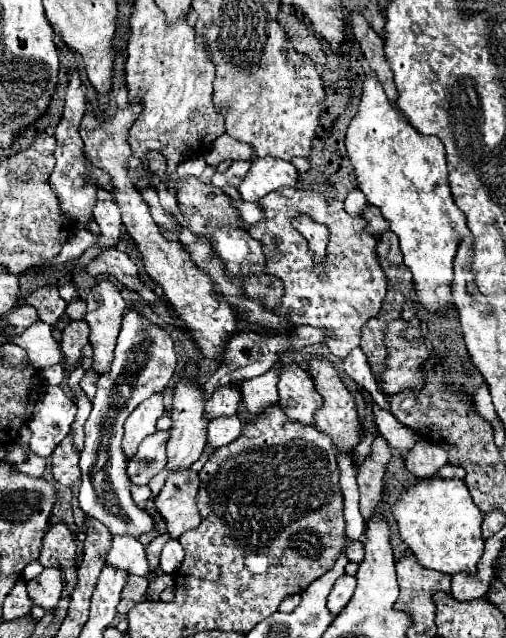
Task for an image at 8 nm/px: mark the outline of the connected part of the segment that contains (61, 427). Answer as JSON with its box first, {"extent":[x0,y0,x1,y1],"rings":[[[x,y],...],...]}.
{"extent":[29,387,75,457],"rings":[[[45,387],[29,419],[29,427],[33,431],[29,449],[41,457],[49,457],[51,451],[67,437],[75,413],[75,401],[61,387]]]}

